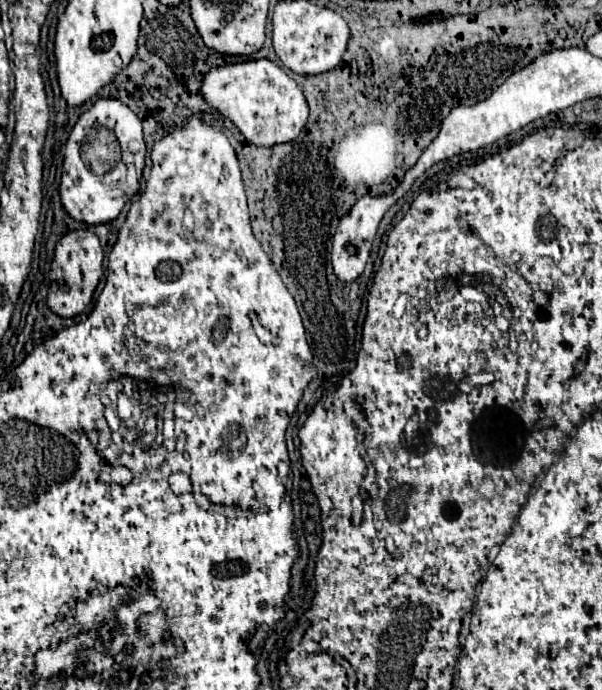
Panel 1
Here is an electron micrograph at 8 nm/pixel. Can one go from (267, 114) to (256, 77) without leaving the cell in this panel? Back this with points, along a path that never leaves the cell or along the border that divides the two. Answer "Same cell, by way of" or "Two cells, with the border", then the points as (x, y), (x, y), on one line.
Same cell, by way of (258, 96)

